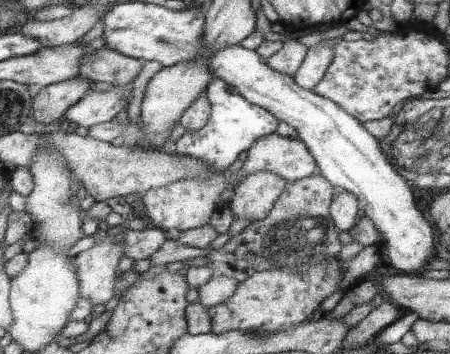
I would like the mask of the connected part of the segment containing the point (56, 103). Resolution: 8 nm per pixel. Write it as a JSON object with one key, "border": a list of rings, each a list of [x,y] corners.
{"border":[[[81,76],[36,89],[31,105],[33,120],[48,125],[63,118],[90,89],[90,79]]]}

